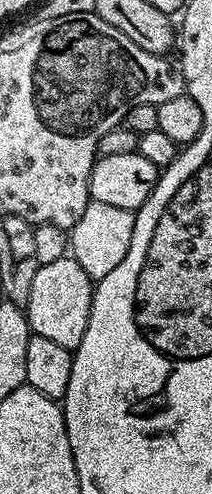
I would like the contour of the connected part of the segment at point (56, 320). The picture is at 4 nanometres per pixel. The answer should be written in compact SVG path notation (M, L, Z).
M74 257L42 264L37 269L37 277L33 277L33 289L29 289L29 301L25 308L27 324L34 334L49 337L49 341L68 349L77 348L89 325L92 294L93 280Z

